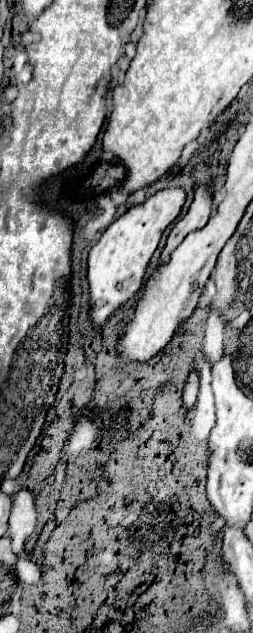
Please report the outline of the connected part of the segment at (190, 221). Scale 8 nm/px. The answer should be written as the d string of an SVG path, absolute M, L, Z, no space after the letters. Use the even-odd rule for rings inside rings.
M208 181L206 185L200 185L196 189L196 195L194 195L194 201L192 201L188 213L172 227L160 261L166 261L168 255L182 243L182 239L188 233L192 233L192 231L200 229L202 225L206 225L210 215L212 215L212 209L214 209L214 185L212 185L212 181Z

